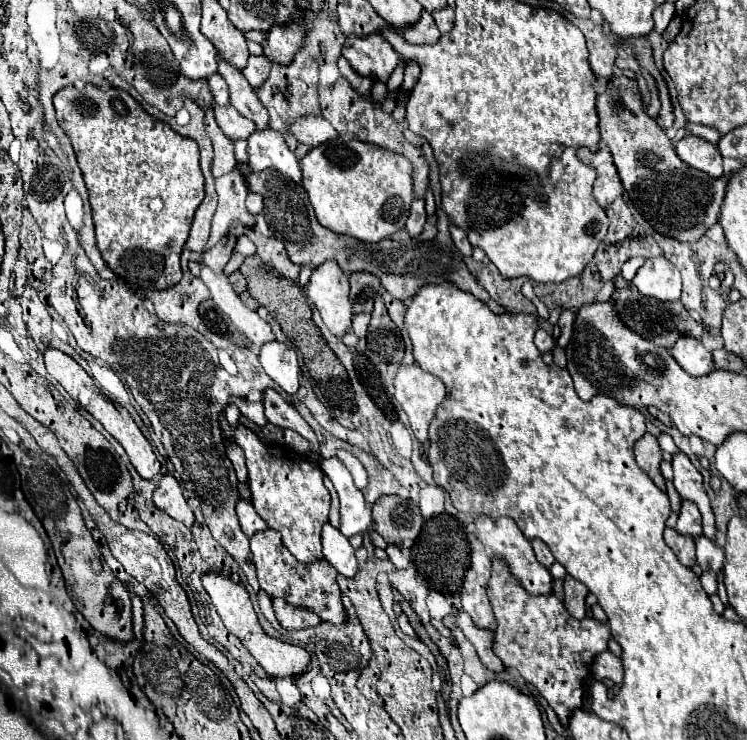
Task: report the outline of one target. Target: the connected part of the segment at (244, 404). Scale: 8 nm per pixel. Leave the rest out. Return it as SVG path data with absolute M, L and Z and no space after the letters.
M233 396L231 402L237 404L241 414L247 416L249 420L253 420L255 424L265 424L265 414L263 414L263 404L261 402L249 402L247 398L237 398L237 396Z

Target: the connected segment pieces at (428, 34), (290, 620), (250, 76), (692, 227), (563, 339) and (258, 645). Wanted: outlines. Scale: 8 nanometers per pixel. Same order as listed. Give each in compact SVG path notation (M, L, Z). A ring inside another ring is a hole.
M427 10L421 12L421 18L413 26L405 26L397 30L409 44L435 44L439 40L439 30Z
M273 598L273 610L275 610L275 616L279 620L279 624L285 628L285 630L299 630L299 628L311 628L311 626L317 626L321 620L317 618L317 614L309 612L309 610L303 610L303 608L295 608L295 606L289 606L285 600L281 598Z
M251 56L241 72L253 88L259 88L271 72L271 62L265 56Z
M615 76L607 84L607 92L597 96L599 134L613 154L623 188L635 210L659 232L679 242L697 242L709 226L719 222L725 186L731 176L709 178L705 172L687 166L671 146L663 128L645 114L637 82Z
M565 310L559 318L559 328L561 328L561 336L557 340L557 346L559 348L565 348L571 340L571 334L573 334L573 320L575 320L575 312L571 310Z
M203 574L201 580L203 580L203 588L211 596L211 604L217 608L225 628L245 644L245 648L251 652L251 656L261 664L261 668L269 676L285 678L285 676L297 676L297 674L305 672L305 668L309 666L309 652L301 646L293 646L293 644L275 640L263 632L261 624L257 620L257 614L253 610L253 604L249 600L249 592L245 590L243 584L237 584L231 578L225 578L221 574Z

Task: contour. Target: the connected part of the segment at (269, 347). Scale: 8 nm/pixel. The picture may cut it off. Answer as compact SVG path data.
M267 342L261 348L259 362L263 370L287 392L295 394L301 382L301 366L293 348L281 342Z

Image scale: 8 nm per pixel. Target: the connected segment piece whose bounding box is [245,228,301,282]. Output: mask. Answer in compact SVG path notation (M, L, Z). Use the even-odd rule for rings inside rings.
M245 228L245 234L255 242L255 246L257 246L257 256L259 256L265 264L273 266L277 272L281 272L285 278L289 278L289 280L293 280L293 282L299 278L301 266L297 266L297 264L293 264L293 262L289 260L289 256L285 254L283 244L281 244L279 240L267 238L267 236L263 236L259 230L255 230L255 228Z

